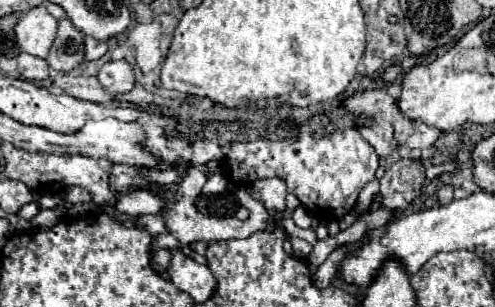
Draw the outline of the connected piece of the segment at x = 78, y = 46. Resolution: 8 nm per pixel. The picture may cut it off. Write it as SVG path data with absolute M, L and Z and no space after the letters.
M70 19L60 21L56 41L46 61L52 69L62 73L72 71L84 61L84 39L82 39L82 33L70 23Z

